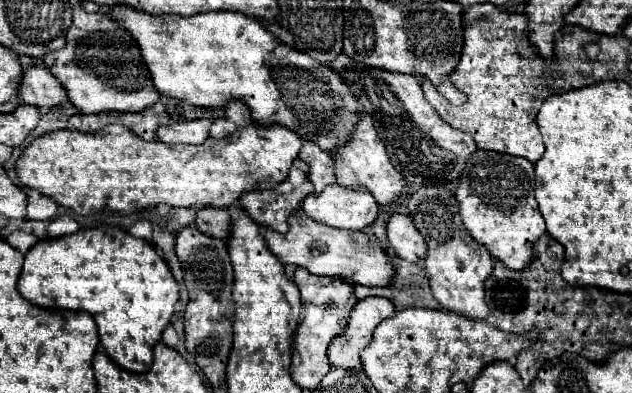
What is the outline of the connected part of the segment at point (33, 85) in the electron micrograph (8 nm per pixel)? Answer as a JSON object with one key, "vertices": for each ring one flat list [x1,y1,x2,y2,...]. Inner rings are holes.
{"vertices":[[33,64,23,70,19,84,19,100,21,104,37,106,37,108,55,108,67,98,61,82,39,64]]}

